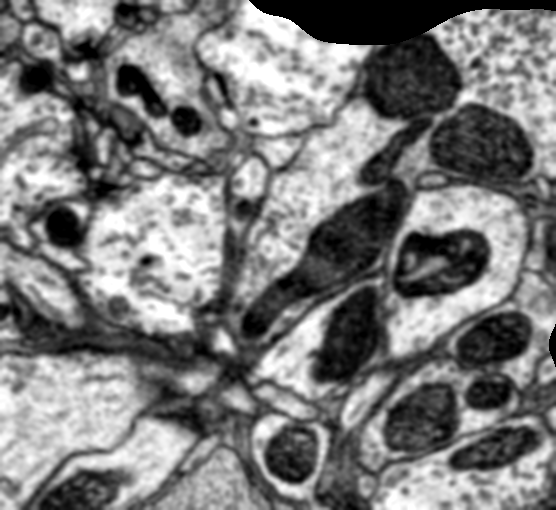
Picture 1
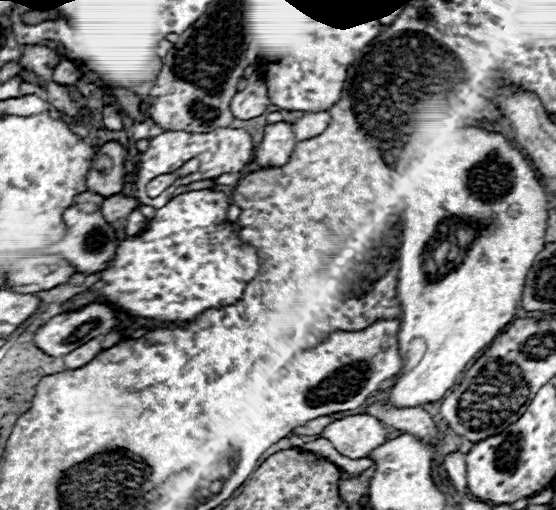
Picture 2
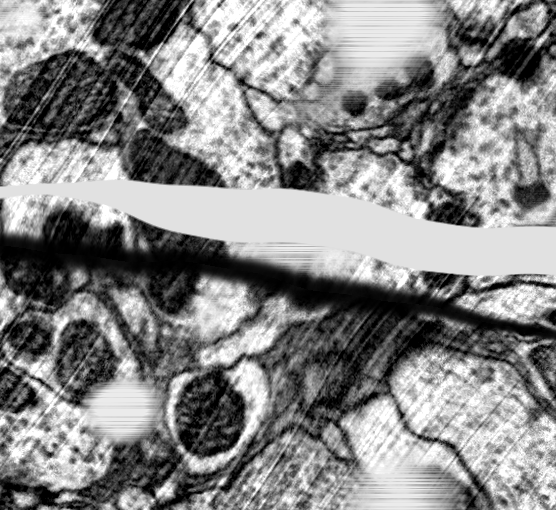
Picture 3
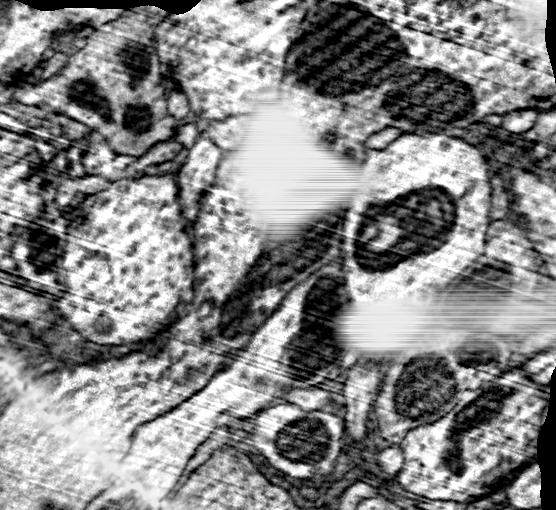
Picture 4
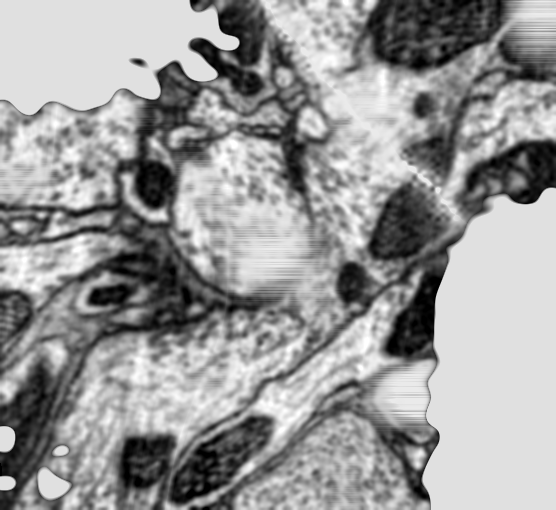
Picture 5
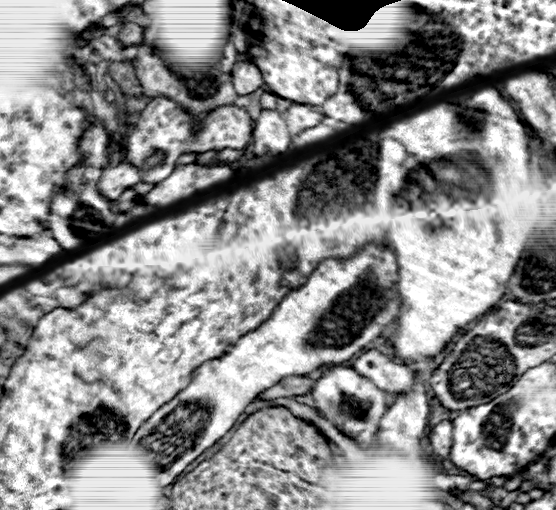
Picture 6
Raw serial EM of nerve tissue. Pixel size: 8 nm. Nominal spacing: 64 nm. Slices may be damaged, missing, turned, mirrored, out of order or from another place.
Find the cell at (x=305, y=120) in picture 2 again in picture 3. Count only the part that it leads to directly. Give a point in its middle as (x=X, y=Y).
(x=270, y=114)

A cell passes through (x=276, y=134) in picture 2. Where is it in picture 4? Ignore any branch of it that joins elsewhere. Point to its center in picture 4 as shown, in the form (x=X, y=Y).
(x=202, y=161)

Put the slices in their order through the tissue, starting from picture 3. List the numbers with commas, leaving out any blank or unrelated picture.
3, 1, 4, 5, 6, 2

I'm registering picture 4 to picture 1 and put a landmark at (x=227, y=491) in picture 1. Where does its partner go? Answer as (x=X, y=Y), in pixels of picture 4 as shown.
(x=230, y=491)

